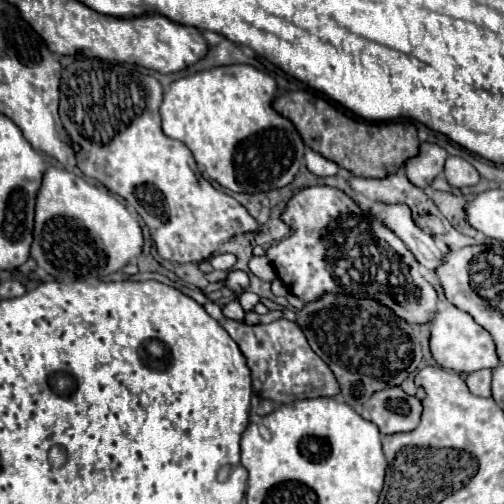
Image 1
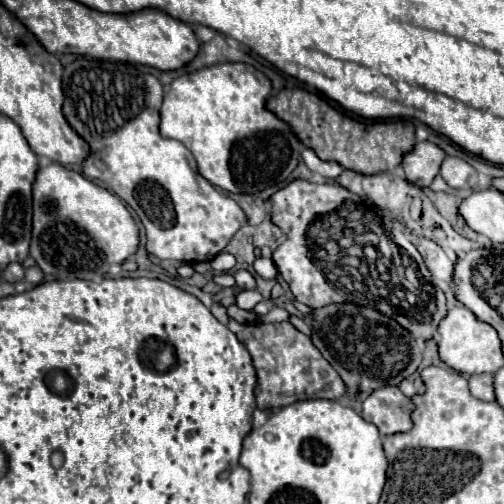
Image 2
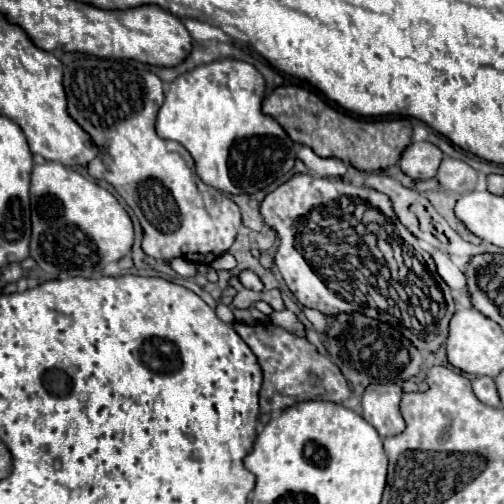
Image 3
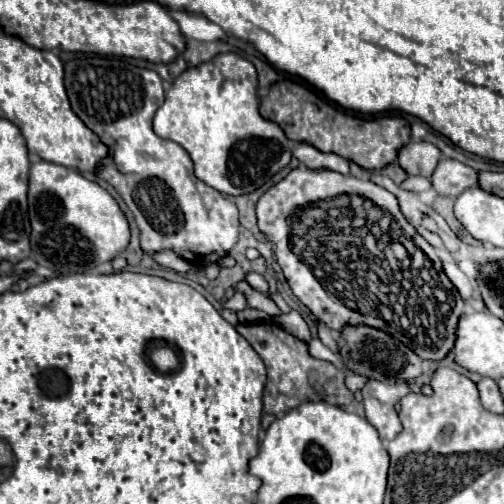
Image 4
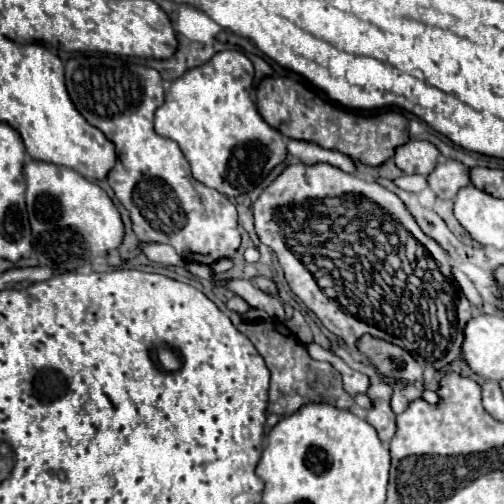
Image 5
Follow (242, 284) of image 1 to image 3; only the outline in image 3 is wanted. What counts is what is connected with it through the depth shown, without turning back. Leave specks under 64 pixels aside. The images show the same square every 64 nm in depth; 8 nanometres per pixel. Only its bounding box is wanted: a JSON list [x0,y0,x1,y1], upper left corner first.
[240,270,264,292]

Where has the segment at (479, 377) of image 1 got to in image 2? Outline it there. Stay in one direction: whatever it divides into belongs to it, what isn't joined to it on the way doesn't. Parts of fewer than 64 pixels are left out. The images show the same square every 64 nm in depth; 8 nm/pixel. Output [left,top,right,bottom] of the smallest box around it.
[468,374,496,402]

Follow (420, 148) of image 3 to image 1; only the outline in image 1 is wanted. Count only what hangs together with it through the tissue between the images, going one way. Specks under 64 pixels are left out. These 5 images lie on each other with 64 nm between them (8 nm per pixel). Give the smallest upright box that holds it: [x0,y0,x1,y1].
[404,142,448,188]

